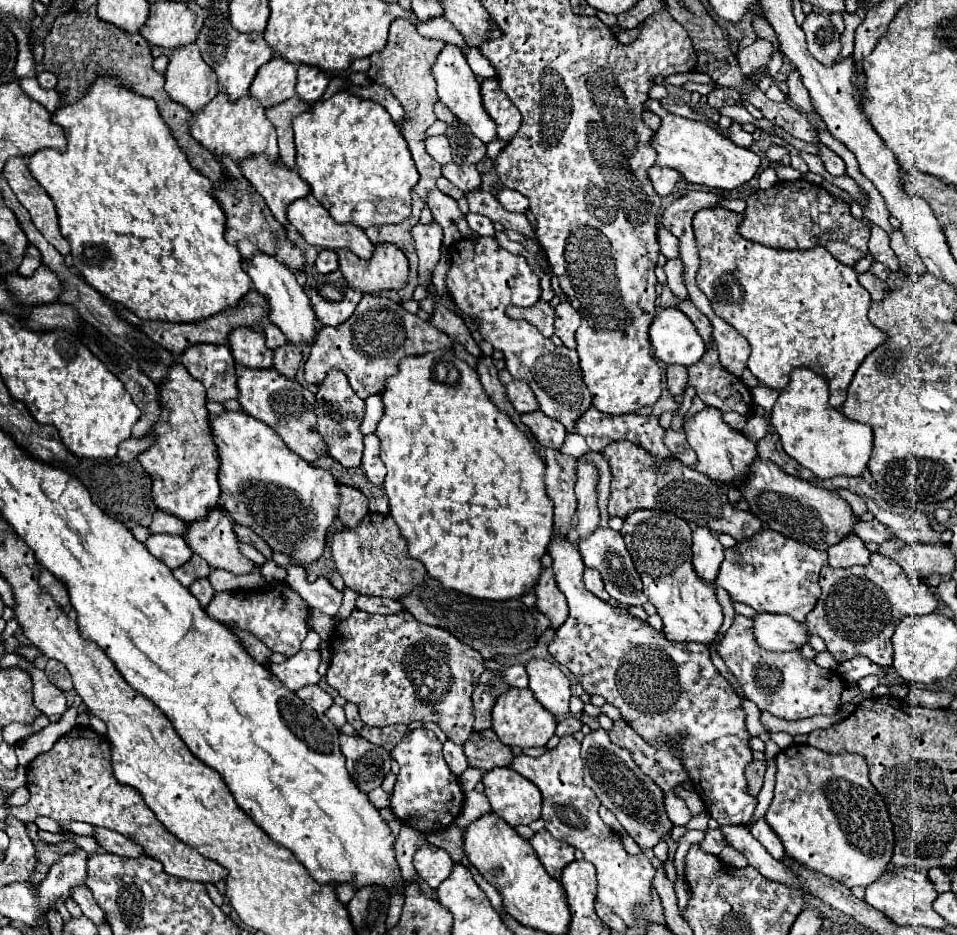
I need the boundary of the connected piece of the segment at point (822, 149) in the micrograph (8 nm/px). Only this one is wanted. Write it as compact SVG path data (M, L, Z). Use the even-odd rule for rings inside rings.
M816 143L816 147L818 147L818 157L822 159L822 163L826 165L826 171L830 175L846 175L844 161L830 147L826 147L824 143Z

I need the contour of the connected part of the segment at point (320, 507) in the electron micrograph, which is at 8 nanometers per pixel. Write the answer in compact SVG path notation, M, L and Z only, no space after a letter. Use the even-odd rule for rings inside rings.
M224 413L210 417L214 441L220 453L220 487L222 487L222 507L230 517L244 527L250 527L258 537L262 537L272 551L284 553L298 565L308 567L316 563L326 549L326 535L332 523L338 519L338 483L330 471L320 469L290 451L284 441L262 421L250 417L248 413Z

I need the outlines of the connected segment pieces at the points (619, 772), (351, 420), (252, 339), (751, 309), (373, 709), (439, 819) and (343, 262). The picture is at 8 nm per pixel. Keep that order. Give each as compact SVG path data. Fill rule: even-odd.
M598 729L584 737L582 759L584 759L584 783L592 787L592 791L598 795L602 805L608 807L618 817L622 827L642 849L654 847L664 835L672 831L674 825L666 815L662 789L646 773L640 771L630 751L610 741L608 731Z
M338 369L328 371L326 379L322 381L322 385L318 385L318 393L316 393L318 433L324 437L328 445L328 453L344 467L360 467L362 447L364 447L364 435L360 431L362 407L366 407L366 403L364 399L354 395L354 389L350 387L346 373L340 373Z
M244 327L234 329L234 333L230 333L230 349L236 363L252 369L270 369L274 365L274 351L266 347L264 339L266 337L262 331L252 331Z
M722 207L702 209L694 215L694 237L702 261L696 279L698 287L706 293L714 311L748 339L752 347L748 369L760 383L782 391L796 367L808 367L818 371L828 381L830 405L840 409L846 399L846 389L856 369L862 365L862 359L866 359L870 351L888 339L888 335L876 329L868 319L868 309L872 303L870 293L858 283L858 273L852 267L836 261L824 247L788 251L754 243L738 233L742 219L742 213Z
M354 609L352 615L336 625L330 645L336 655L326 673L326 681L334 687L346 701L358 705L360 717L370 727L386 727L396 723L412 721L434 721L458 745L464 745L466 739L474 733L474 711L470 707L472 691L484 671L484 659L472 647L466 647L462 641L454 639L448 631L440 627L430 627L418 623L414 615L402 611L398 615L370 615L366 611Z
M428 729L408 731L402 743L394 747L392 757L400 765L400 773L390 795L390 809L394 817L422 833L438 833L450 827L462 813L464 791L458 777L450 771L442 757L442 743L438 741L438 737Z
M376 245L370 261L358 259L348 249L338 251L338 263L350 287L362 293L378 293L386 289L402 289L408 283L408 259L390 245Z

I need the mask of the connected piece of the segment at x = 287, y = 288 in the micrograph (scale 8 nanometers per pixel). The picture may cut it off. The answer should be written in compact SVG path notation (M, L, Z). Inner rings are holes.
M256 253L250 261L244 261L244 269L250 275L254 287L270 301L270 321L284 331L284 335L288 337L288 343L302 345L312 341L316 333L316 315L314 315L314 309L310 307L304 287L298 285L296 275L286 265L278 263L274 257L266 253Z

